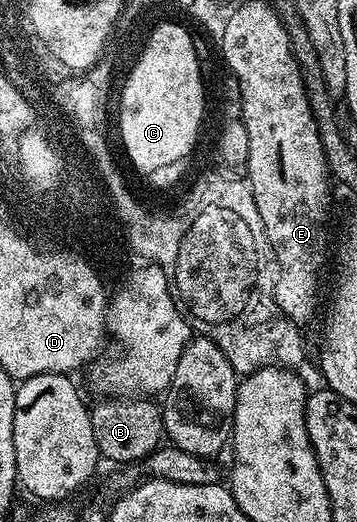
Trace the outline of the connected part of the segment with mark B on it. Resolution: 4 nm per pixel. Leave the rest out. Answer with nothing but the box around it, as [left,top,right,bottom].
[90,398,164,466]

